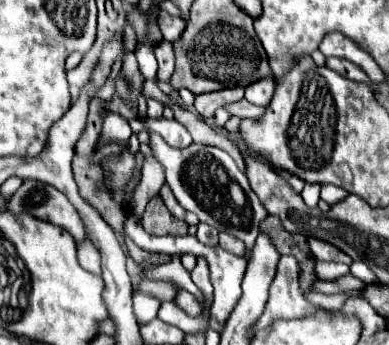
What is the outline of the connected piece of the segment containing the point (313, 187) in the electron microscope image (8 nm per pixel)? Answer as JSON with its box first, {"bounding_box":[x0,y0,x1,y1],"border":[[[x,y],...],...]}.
{"bounding_box":[301,184,319,208],"border":[[[305,184],[301,196],[303,196],[307,206],[311,206],[311,208],[317,206],[317,202],[319,202],[319,186],[317,184]]]}

